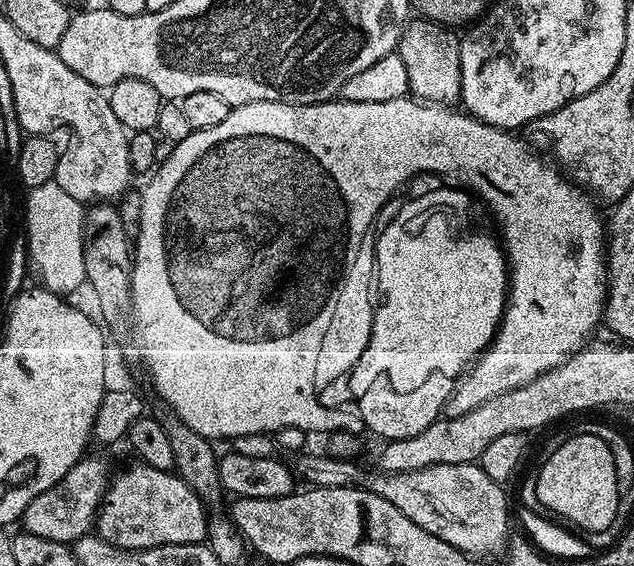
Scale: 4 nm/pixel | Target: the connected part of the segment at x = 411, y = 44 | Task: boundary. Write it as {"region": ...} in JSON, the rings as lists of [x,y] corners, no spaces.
{"region":[[[414,18],[402,29],[396,49],[408,69],[409,95],[428,104],[454,106],[461,101],[460,40],[449,27],[425,18]]]}

